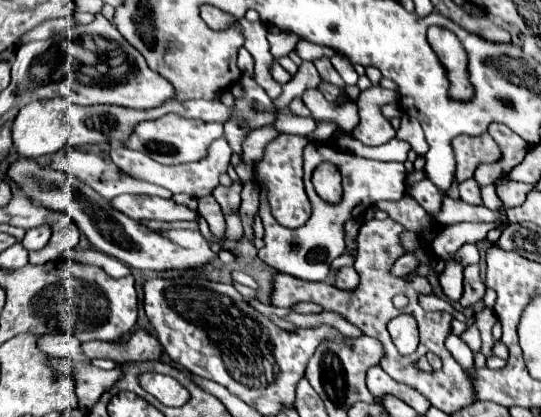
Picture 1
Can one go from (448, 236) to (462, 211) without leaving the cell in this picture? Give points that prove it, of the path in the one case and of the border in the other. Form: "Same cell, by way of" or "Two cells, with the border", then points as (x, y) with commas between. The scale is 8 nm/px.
Two cells, with the border (440, 226), (448, 226), (453, 225), (454, 223), (461, 222), (493, 223), (497, 221)

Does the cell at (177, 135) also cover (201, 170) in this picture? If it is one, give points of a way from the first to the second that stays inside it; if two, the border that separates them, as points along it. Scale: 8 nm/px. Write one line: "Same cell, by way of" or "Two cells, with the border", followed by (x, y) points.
Two cells, with the border (122, 144), (130, 149), (145, 153), (158, 163), (179, 165), (205, 159), (205, 156), (208, 156), (211, 144), (225, 136)

